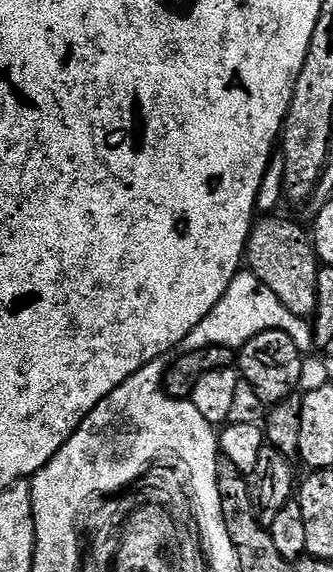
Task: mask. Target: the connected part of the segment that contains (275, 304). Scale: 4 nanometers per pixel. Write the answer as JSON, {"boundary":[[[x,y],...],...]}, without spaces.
{"boundary":[[[241,272],[234,276],[230,288],[226,288],[226,296],[222,296],[222,300],[214,304],[210,316],[206,316],[206,320],[202,320],[202,324],[198,324],[194,332],[190,332],[188,342],[194,344],[197,350],[218,345],[239,348],[254,336],[271,330],[286,332],[305,356],[311,355],[311,350],[316,346],[309,319],[294,316],[294,312],[290,312],[290,308],[286,308],[286,304],[282,304],[282,300],[278,300],[278,296],[274,296],[274,292],[270,292],[270,288],[266,288],[266,284],[258,280],[258,276],[251,272]]]}

